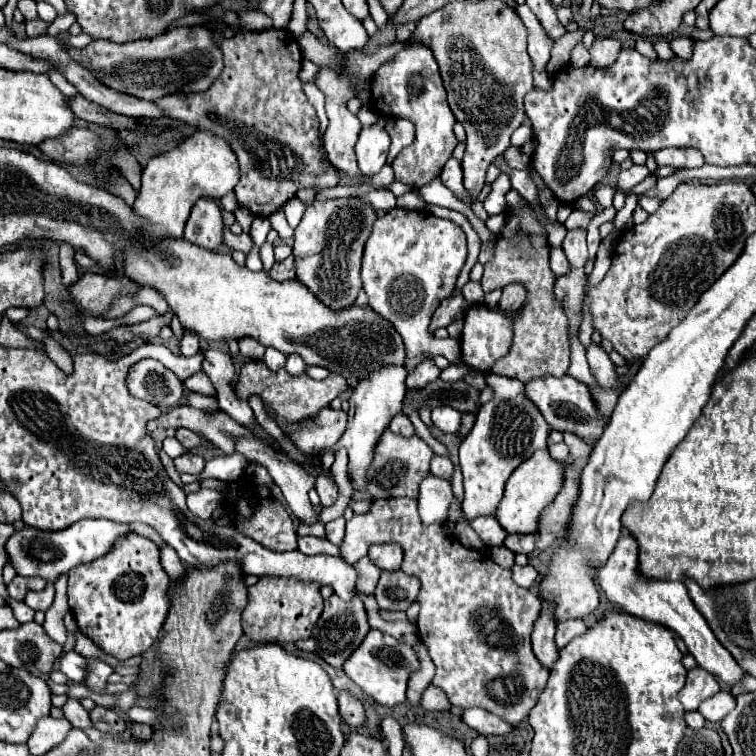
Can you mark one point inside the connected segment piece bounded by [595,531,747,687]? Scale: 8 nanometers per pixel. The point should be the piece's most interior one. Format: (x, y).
(665, 602)

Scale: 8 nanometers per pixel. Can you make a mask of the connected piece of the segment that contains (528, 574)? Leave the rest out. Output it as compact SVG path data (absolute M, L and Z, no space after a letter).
M513 565L511 567L511 573L513 573L513 581L519 585L519 587L531 587L535 583L535 579L539 577L537 569L533 565Z

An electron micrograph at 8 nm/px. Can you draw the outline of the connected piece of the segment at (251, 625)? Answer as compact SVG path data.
M261 577L257 585L249 587L249 603L243 611L243 631L255 643L295 643L311 637L311 629L321 611L323 599L319 595L319 585L283 577Z

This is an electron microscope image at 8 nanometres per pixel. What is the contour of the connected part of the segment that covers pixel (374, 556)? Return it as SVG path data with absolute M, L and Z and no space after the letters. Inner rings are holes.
M381 543L381 545L371 545L369 547L369 559L387 571L395 571L401 567L403 561L403 549L395 543Z

